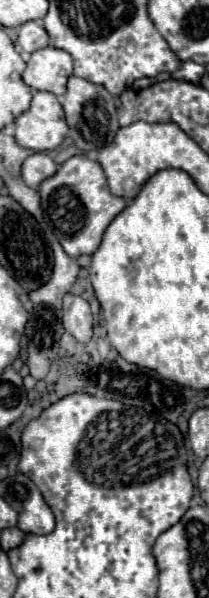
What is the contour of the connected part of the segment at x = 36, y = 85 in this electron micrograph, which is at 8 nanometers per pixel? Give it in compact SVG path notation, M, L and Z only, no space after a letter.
M44 47L30 55L22 79L30 89L62 95L66 91L66 81L70 75L72 75L72 57L62 49Z

